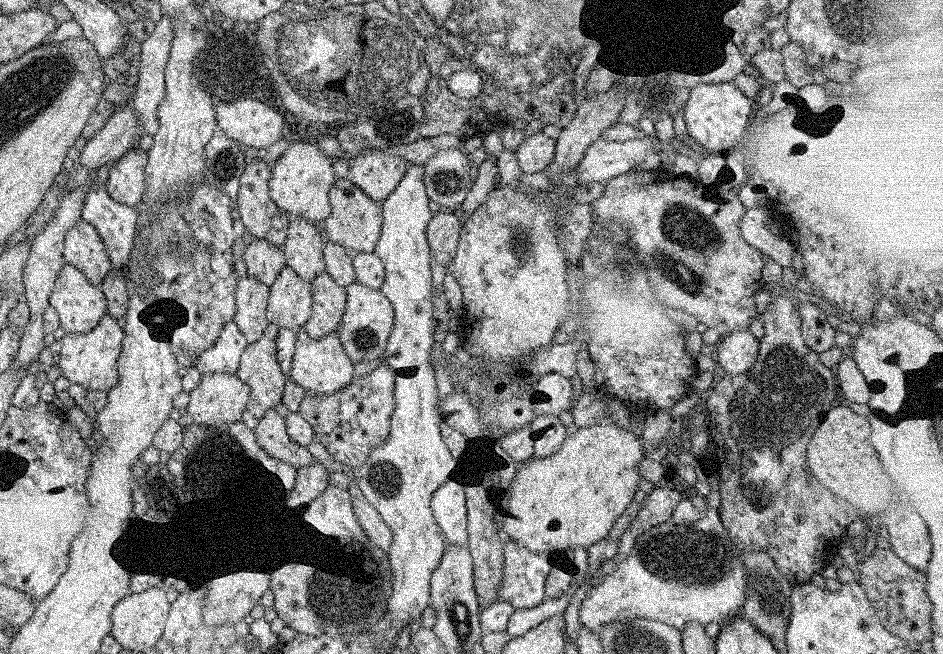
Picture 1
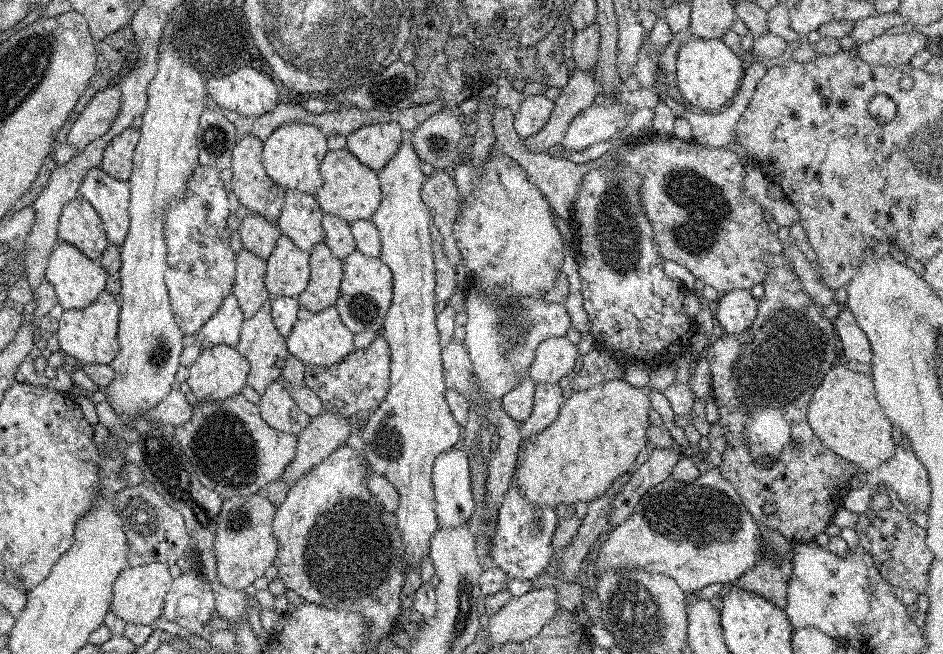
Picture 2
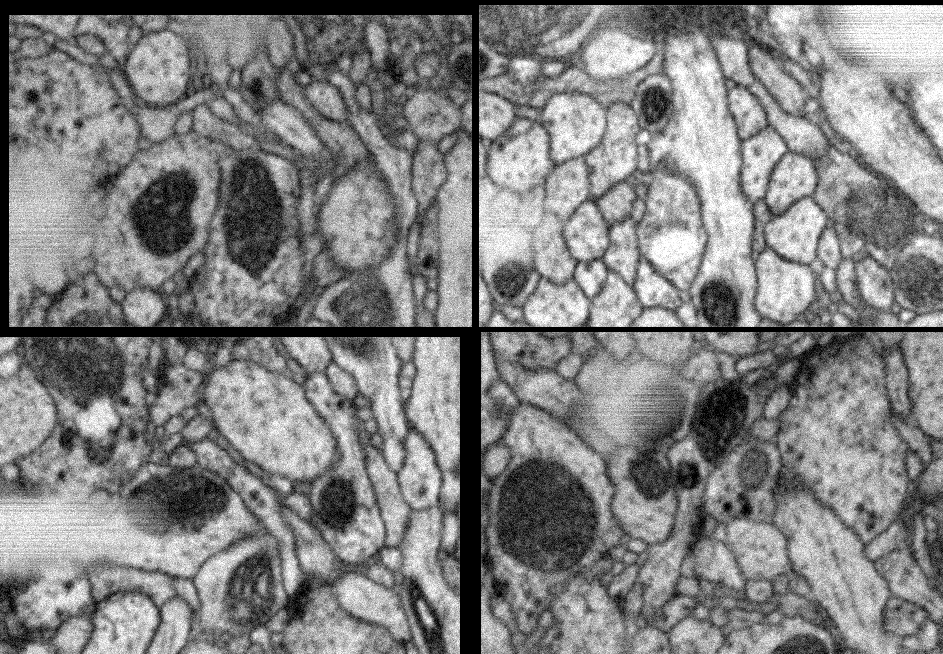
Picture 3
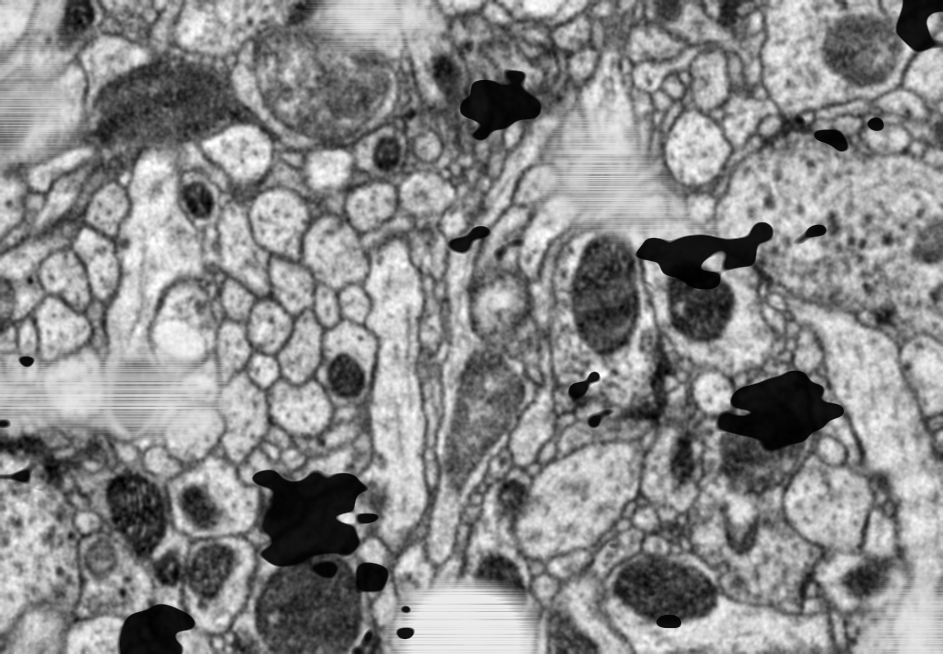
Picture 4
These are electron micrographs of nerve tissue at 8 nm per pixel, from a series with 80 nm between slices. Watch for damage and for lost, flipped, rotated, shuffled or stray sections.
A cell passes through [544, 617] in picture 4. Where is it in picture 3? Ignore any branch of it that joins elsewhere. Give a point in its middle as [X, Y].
[261, 502]

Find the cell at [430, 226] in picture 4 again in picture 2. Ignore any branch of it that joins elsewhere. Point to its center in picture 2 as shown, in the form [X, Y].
[440, 194]

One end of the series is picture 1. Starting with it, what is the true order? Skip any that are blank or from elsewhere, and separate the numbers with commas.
1, 2, 3, 4

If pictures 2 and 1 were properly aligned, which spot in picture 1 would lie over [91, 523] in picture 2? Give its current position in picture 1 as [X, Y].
[87, 549]

